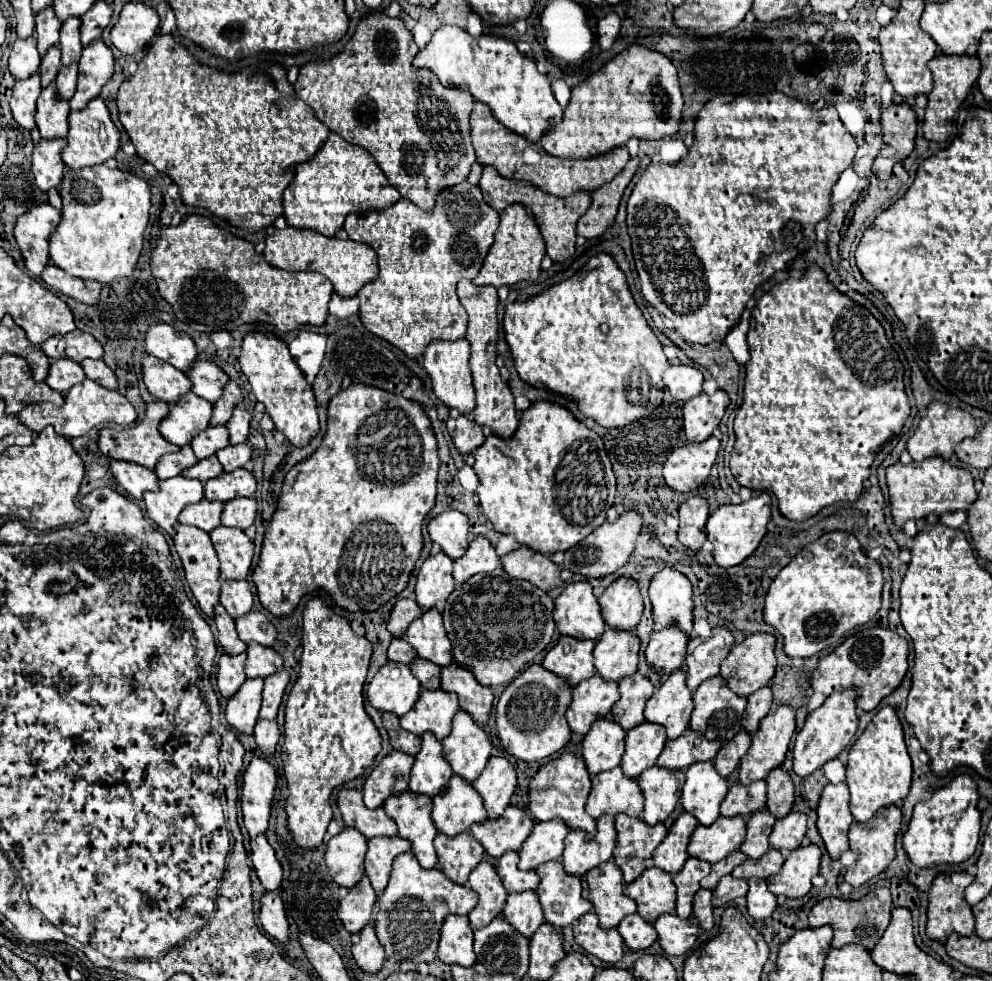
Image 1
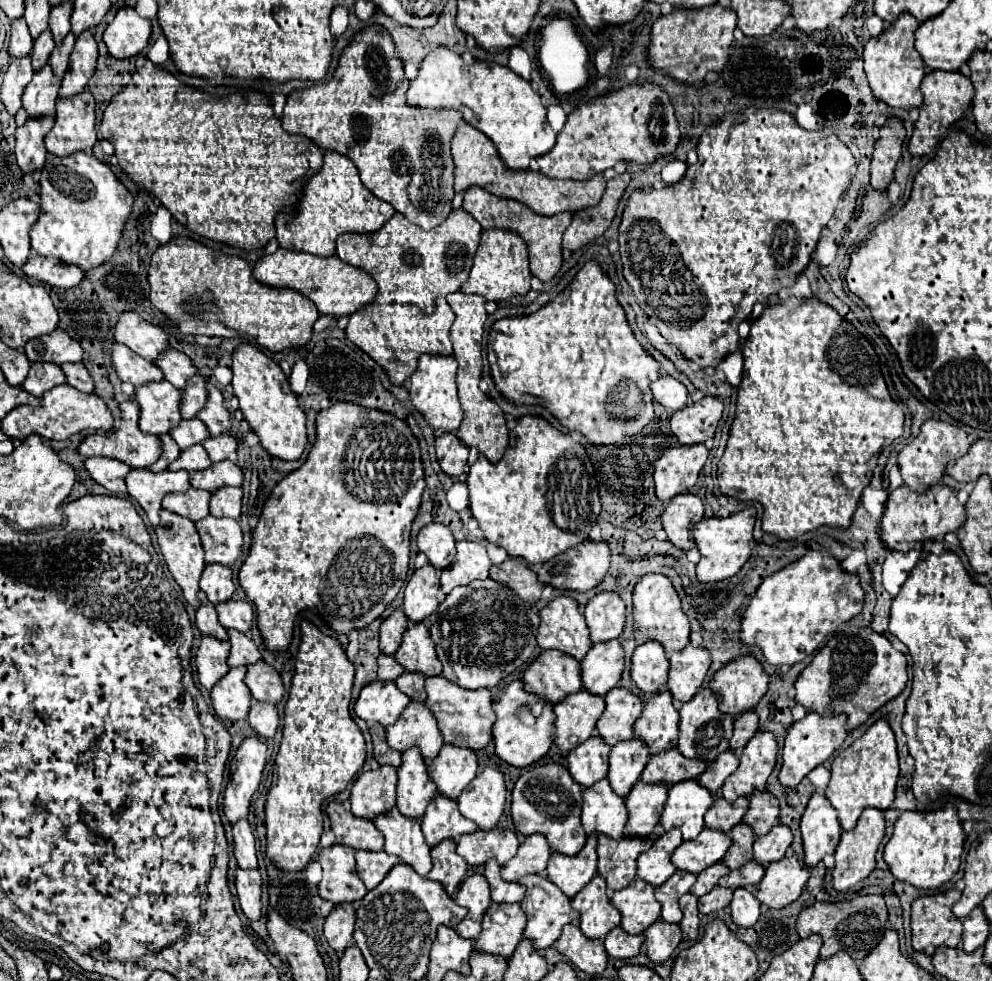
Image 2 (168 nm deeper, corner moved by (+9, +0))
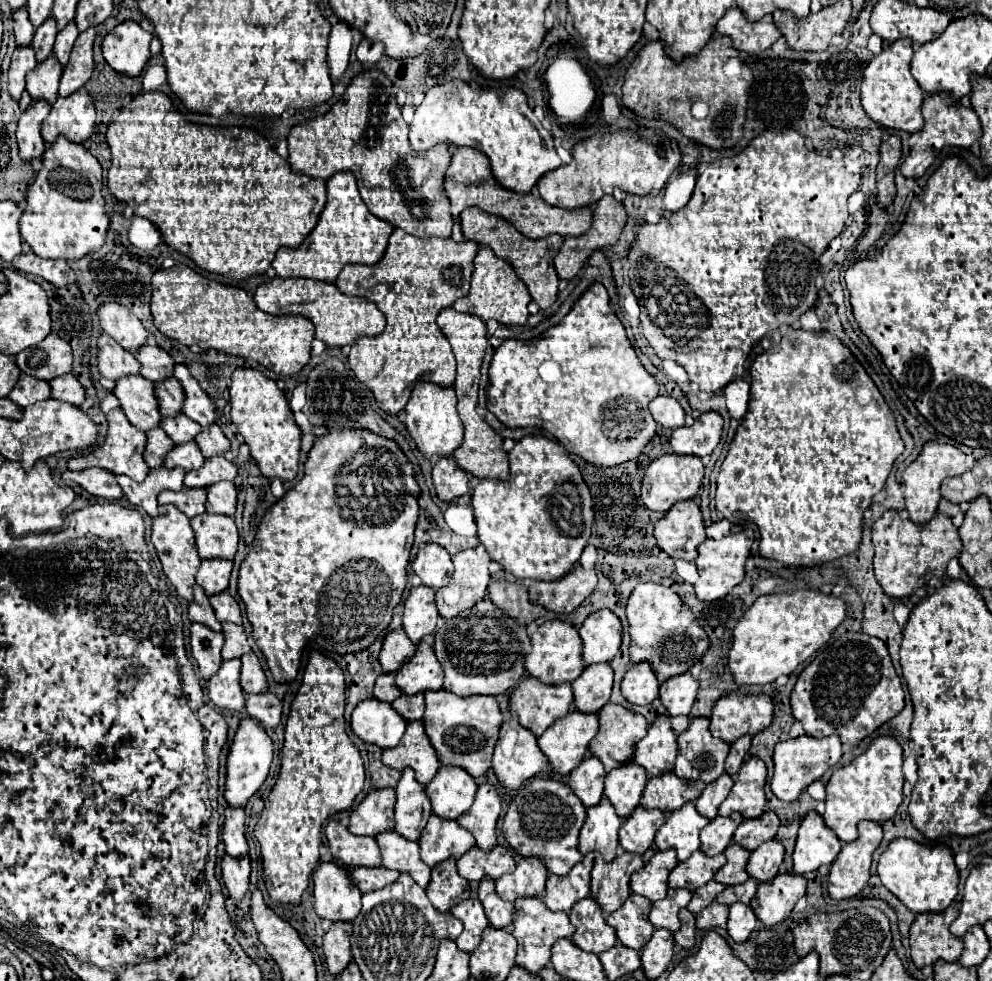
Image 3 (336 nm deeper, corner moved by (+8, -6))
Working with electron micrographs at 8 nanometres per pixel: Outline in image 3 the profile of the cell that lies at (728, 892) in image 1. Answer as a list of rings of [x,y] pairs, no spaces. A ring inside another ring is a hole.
[[[712,902],[708,908],[696,914],[696,928],[698,930],[712,930],[716,926],[724,926],[728,920],[728,906],[720,902]]]

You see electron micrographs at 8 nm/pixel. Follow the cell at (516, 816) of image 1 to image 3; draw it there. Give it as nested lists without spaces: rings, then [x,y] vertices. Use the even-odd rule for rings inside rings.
[[[474,846],[458,860],[458,874],[468,882],[480,882],[484,876],[498,880],[500,876],[514,872],[514,868],[516,862],[512,852],[502,846],[496,846],[490,852],[484,852],[478,846]]]

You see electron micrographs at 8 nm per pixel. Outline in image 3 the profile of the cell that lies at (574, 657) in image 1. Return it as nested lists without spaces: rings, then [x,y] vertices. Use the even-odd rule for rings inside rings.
[[[526,676],[512,690],[508,710],[512,716],[518,716],[520,726],[528,728],[534,736],[542,736],[546,728],[572,710],[572,686],[570,682],[546,686]]]

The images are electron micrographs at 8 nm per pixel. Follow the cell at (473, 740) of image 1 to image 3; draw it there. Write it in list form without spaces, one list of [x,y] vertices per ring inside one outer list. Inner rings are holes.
[[[442,766],[424,790],[432,802],[432,814],[456,820],[472,806],[476,788],[476,780],[462,768]]]

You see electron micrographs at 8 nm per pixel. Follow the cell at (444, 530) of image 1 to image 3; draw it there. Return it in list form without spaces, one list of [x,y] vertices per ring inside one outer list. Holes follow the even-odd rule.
[[[426,544],[424,548],[418,550],[412,562],[412,570],[422,580],[424,586],[438,590],[448,584],[454,566],[452,566],[450,554],[442,546]]]

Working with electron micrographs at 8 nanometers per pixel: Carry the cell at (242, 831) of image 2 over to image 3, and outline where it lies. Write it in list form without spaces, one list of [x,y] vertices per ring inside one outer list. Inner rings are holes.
[[[226,808],[224,810],[224,828],[222,840],[226,844],[226,852],[232,856],[240,856],[248,852],[246,836],[244,836],[244,808]]]

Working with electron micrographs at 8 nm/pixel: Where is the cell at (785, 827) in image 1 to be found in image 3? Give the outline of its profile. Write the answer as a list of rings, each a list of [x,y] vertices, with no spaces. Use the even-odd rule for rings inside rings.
[[[776,840],[764,842],[760,848],[756,848],[750,854],[746,872],[750,878],[754,878],[758,882],[772,882],[780,870],[782,858],[784,858],[784,846],[780,842],[776,842]]]

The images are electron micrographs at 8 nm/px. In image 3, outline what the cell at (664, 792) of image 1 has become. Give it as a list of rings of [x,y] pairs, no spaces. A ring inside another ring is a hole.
[[[636,808],[634,814],[624,820],[620,828],[620,846],[624,852],[632,854],[644,854],[652,842],[654,834],[658,828],[664,824],[666,814],[658,810],[646,810],[646,808]]]

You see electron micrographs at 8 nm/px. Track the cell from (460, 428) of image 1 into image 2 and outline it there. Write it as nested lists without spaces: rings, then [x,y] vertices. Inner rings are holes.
[[[449,432],[449,434],[441,434],[437,438],[437,460],[441,464],[441,470],[449,476],[461,476],[467,464],[467,454],[469,454],[469,446],[461,444],[461,440]]]

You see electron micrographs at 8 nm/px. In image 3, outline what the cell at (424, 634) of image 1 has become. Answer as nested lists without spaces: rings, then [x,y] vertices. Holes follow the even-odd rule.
[[[420,642],[414,656],[396,672],[396,686],[406,696],[426,690],[440,690],[442,680],[442,666],[434,656],[434,648],[426,642]]]

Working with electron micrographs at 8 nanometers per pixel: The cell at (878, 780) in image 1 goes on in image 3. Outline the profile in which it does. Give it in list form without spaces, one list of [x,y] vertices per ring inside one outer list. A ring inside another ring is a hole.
[[[892,736],[876,738],[864,754],[852,760],[848,766],[840,766],[832,772],[826,784],[826,810],[822,814],[824,824],[834,830],[840,842],[854,842],[858,836],[856,824],[860,820],[872,820],[884,824],[890,820],[902,804],[902,746]]]

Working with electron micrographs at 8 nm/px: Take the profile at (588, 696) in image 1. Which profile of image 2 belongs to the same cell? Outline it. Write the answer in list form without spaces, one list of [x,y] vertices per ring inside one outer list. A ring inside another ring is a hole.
[[[579,690],[577,694],[569,694],[563,702],[555,704],[555,744],[561,750],[573,750],[581,742],[585,742],[595,732],[597,718],[605,710],[603,696],[589,694],[587,690]]]

